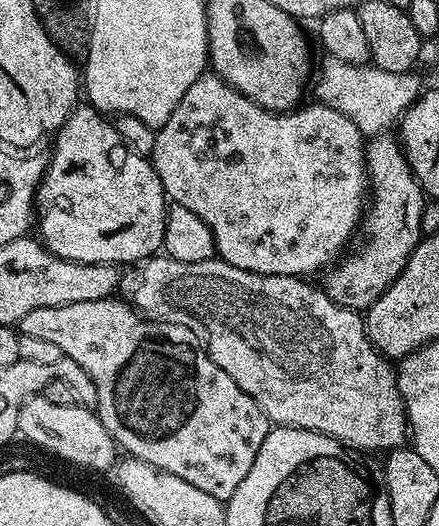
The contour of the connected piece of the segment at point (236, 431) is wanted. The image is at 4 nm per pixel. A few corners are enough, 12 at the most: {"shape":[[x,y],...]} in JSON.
{"shape":[[29,309],[130,458],[224,501],[273,424],[185,325]]}

